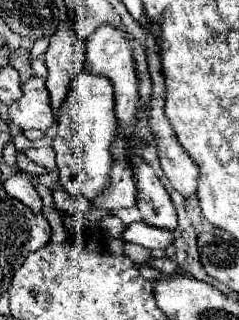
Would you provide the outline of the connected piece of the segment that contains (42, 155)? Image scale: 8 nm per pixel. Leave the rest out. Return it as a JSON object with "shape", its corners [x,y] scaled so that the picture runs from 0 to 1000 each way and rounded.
{"shape":[[[184,456],[184,463],[117,463],[117,469],[92,469],[92,481],[109,481],[109,494],[126,494],[134,506],[151,506],[167,519],[192,519],[209,531],[234,531],[226,475],[218,475],[209,456]]]}

